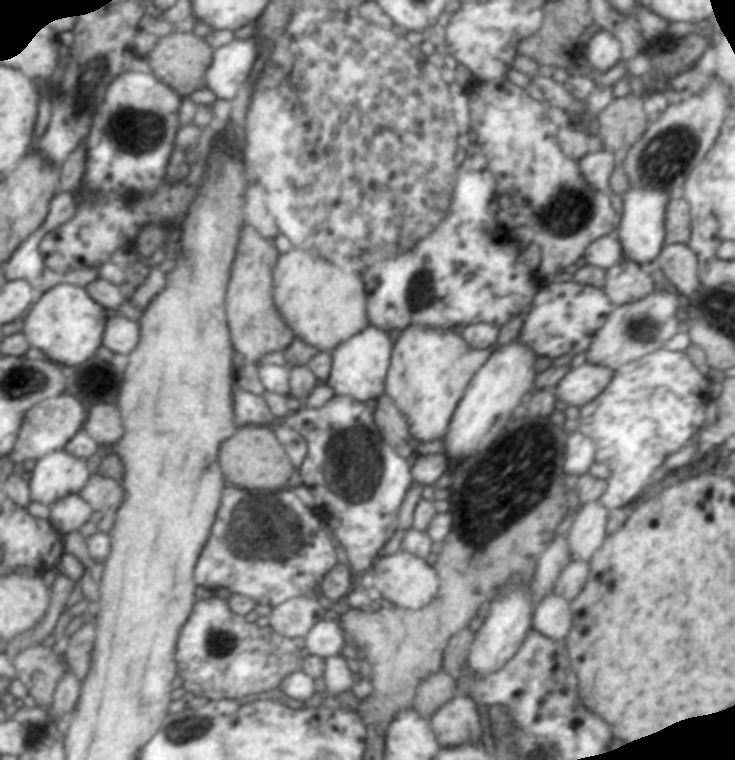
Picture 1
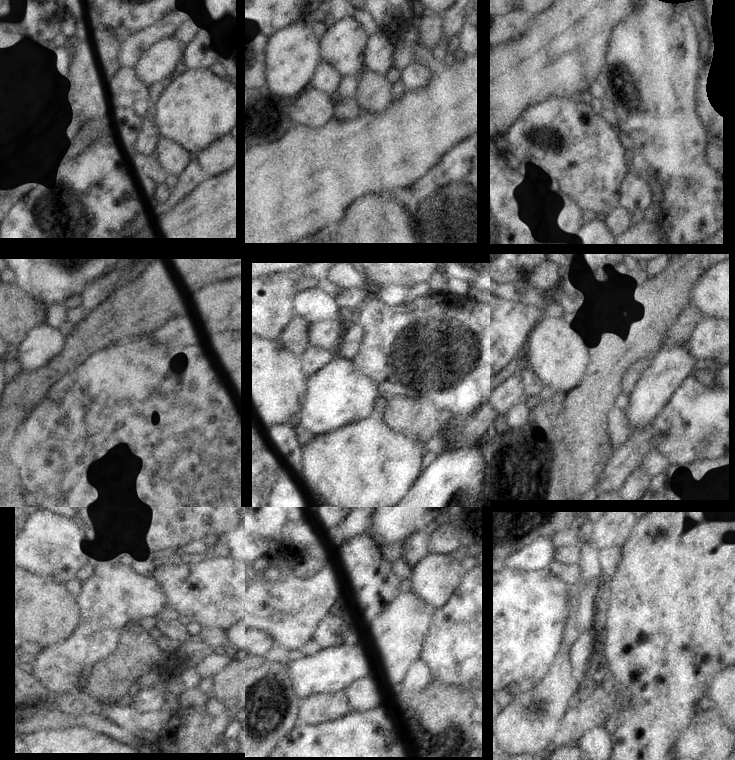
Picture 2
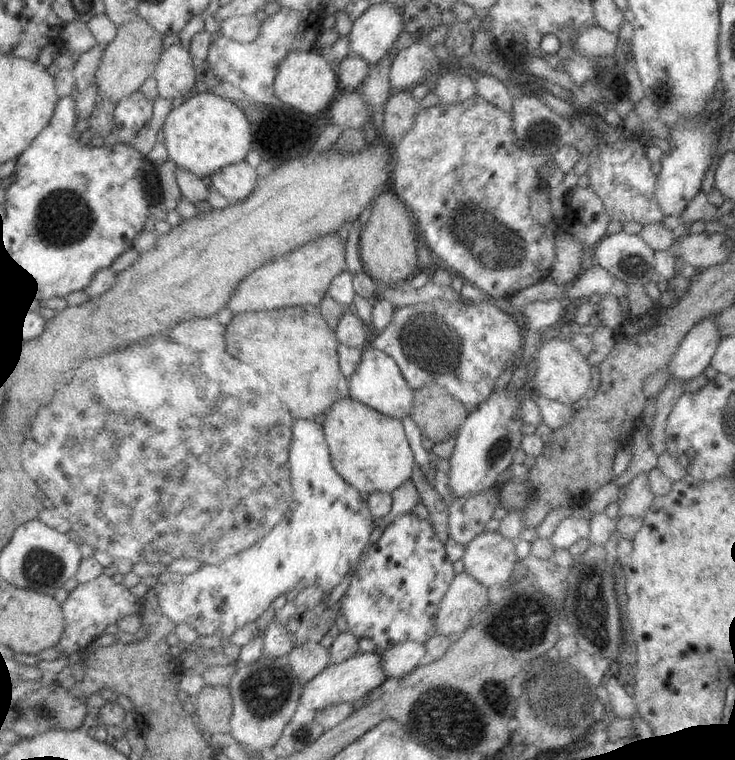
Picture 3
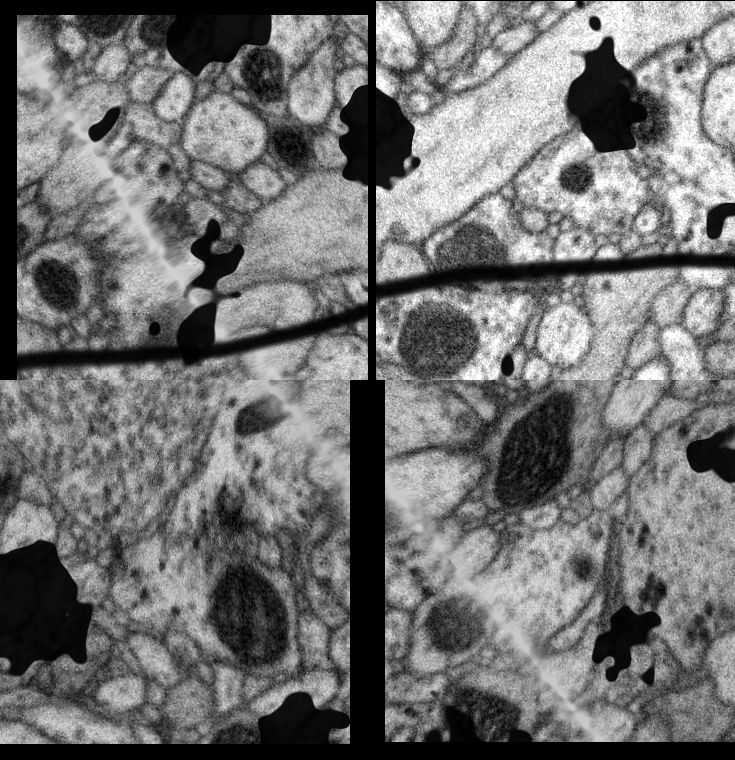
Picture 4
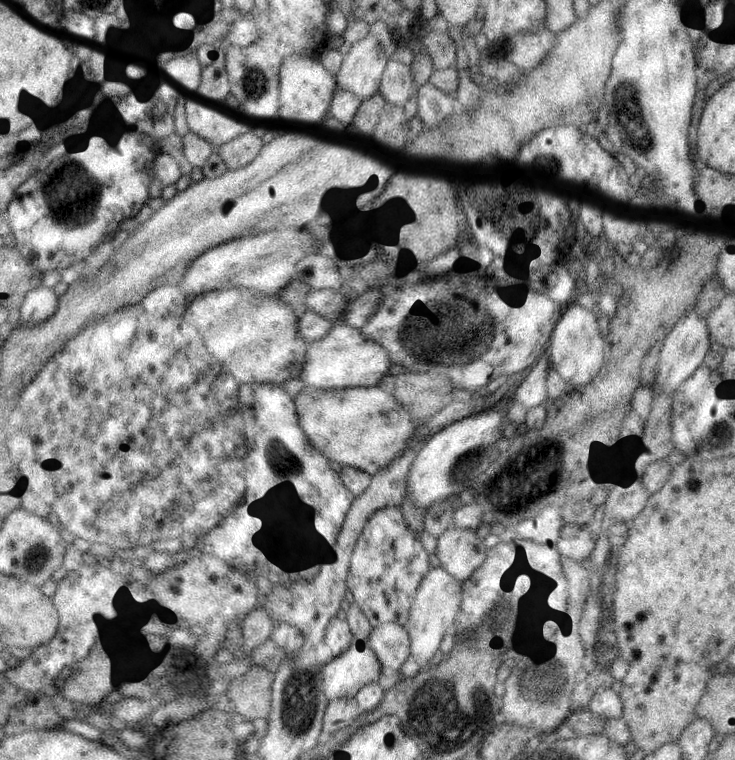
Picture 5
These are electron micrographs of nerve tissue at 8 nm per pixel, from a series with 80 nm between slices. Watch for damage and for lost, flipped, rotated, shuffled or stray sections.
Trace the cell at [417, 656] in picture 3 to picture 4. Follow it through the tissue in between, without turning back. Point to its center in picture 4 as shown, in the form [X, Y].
[389, 638]

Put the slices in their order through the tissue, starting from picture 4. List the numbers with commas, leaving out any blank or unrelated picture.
4, 1, 2, 5, 3

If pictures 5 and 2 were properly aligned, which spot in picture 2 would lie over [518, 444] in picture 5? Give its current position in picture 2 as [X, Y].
[505, 451]

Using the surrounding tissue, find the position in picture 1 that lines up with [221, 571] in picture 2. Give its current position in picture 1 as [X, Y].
[500, 151]

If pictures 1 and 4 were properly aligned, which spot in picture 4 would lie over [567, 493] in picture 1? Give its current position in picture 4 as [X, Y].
[578, 486]

